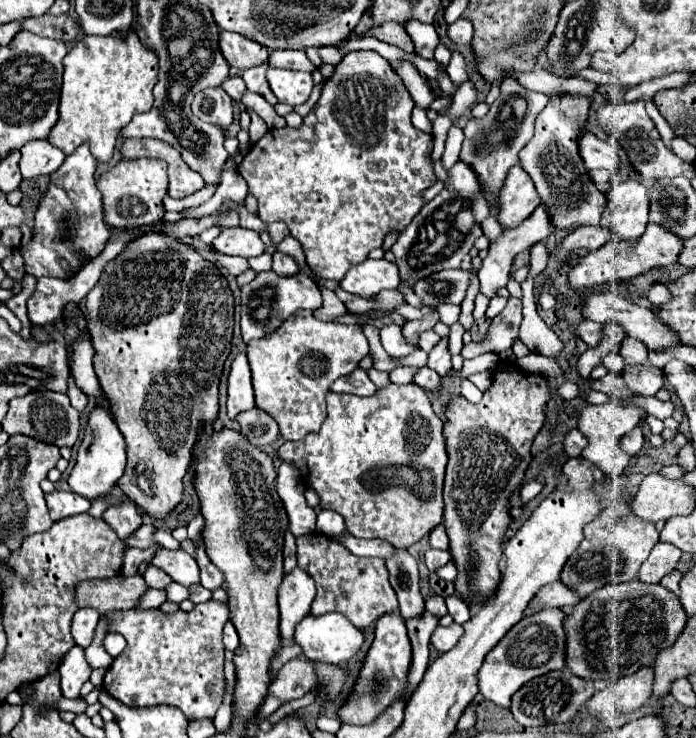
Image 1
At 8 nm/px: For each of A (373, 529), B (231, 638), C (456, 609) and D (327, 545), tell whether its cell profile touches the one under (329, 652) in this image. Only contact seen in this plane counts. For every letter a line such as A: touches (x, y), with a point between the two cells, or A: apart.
A: apart
B: apart
C: apart
D: touches (340, 613)

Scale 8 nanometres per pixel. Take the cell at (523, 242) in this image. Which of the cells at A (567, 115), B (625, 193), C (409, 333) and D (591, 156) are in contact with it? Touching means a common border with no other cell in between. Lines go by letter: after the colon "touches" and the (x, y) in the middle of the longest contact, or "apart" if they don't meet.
A: touches (549, 214)
B: apart
C: apart
D: apart

